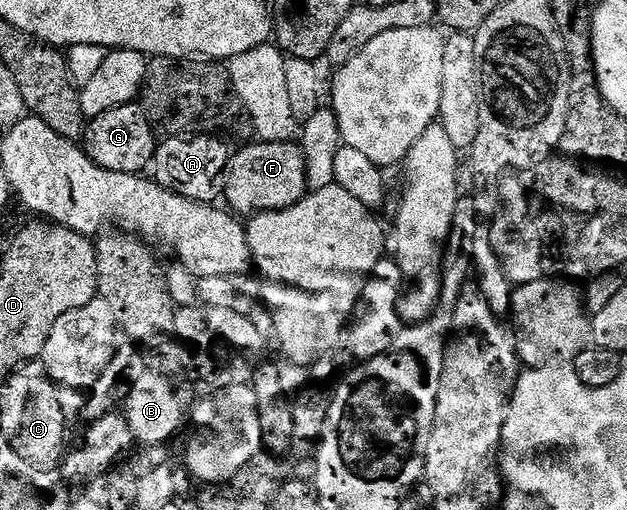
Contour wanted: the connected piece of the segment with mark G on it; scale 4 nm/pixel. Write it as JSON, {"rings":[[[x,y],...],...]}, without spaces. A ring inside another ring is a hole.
{"rings":[[[132,101],[108,109],[107,112],[88,120],[83,136],[83,150],[91,162],[103,169],[115,173],[141,175],[144,167],[148,168],[152,164],[158,142],[158,136],[145,115],[142,104]]]}

